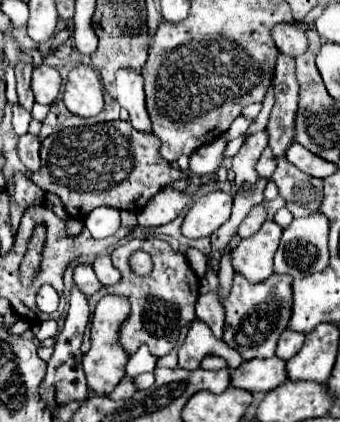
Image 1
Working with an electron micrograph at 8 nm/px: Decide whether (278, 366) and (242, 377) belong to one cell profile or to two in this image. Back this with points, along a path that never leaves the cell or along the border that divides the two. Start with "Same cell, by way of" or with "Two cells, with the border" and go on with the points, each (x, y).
Same cell, by way of (260, 371)

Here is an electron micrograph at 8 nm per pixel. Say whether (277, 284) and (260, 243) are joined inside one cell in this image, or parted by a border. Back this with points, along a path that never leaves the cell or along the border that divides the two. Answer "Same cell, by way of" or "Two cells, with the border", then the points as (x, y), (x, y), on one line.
Two cells, with the border (235, 274), (242, 274), (250, 283), (253, 284), (262, 281), (267, 281), (274, 274)

